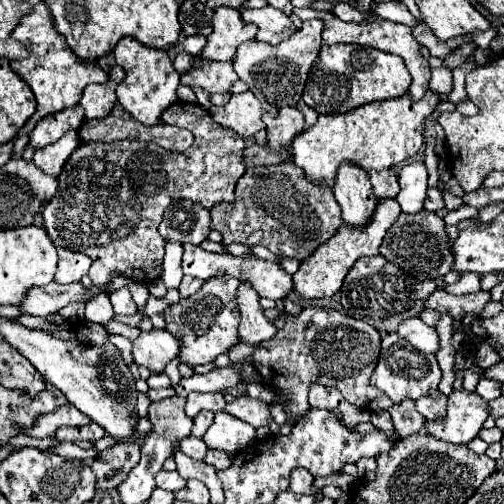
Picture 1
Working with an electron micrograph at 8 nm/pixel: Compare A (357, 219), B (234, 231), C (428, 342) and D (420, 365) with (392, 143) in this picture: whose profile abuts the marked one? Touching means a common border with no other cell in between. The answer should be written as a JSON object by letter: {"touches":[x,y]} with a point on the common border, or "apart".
{"A":{"touches":[349,162]},"B":{"touches":[308,178]},"C":"apart","D":"apart"}

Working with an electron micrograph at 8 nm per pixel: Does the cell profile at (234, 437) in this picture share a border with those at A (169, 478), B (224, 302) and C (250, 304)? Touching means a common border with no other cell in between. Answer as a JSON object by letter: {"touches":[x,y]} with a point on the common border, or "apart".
{"A":"apart","B":"apart","C":"apart"}

